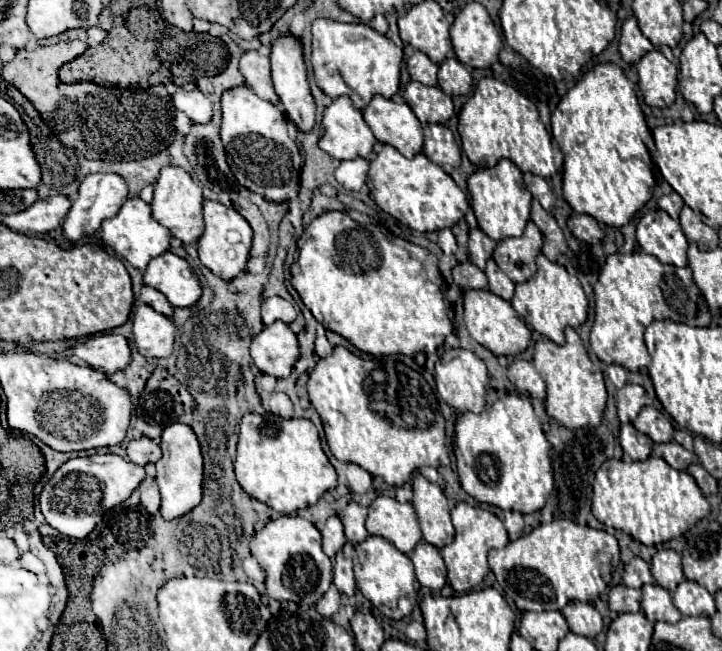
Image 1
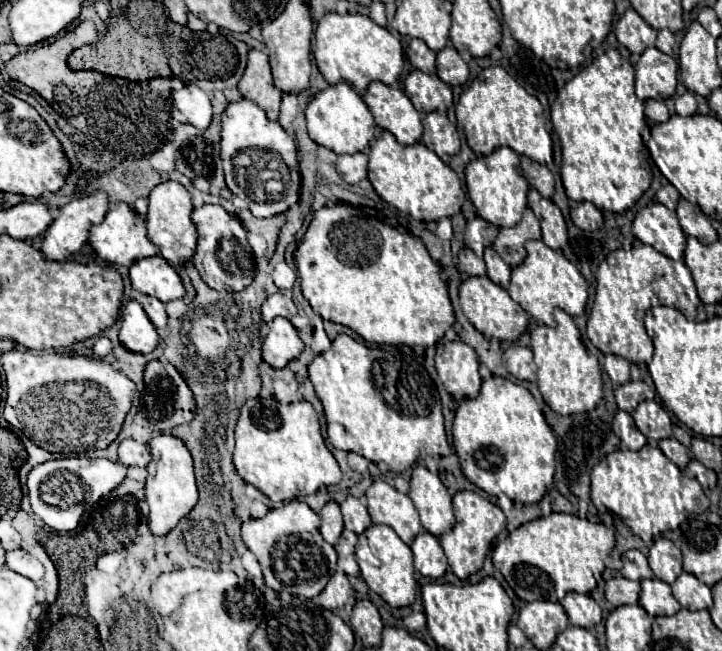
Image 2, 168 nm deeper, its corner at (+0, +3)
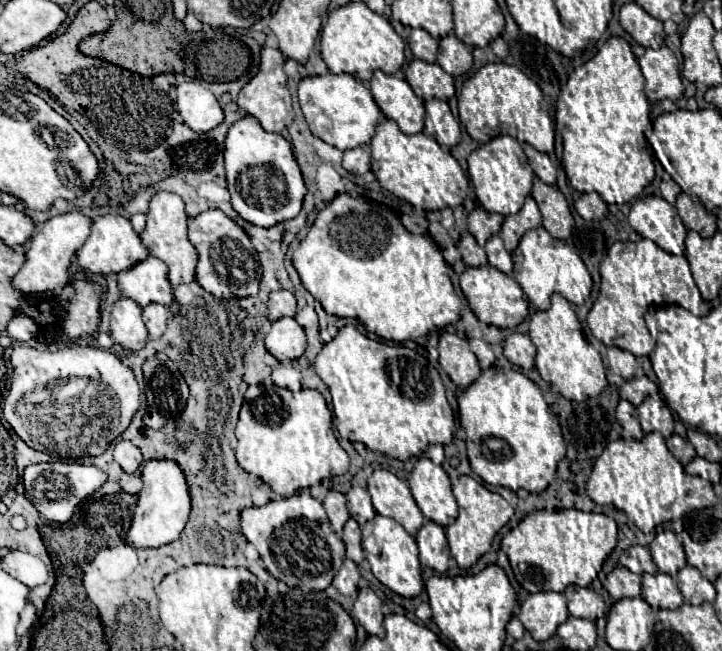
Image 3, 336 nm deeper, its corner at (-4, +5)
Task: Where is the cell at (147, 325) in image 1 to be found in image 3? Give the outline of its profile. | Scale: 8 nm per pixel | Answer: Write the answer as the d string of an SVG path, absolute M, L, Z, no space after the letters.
M120 298L110 316L110 336L116 344L128 350L142 350L148 342L148 330L142 320L142 308L130 300Z

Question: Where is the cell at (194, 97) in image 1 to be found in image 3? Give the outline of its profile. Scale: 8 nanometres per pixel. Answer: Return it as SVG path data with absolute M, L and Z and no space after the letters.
M182 82L176 90L176 110L194 132L210 132L222 122L222 108L210 90L194 82Z

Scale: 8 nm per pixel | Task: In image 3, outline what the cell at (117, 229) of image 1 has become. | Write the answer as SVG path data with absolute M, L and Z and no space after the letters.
M104 214L92 224L92 232L84 246L78 250L78 262L84 270L96 272L96 274L110 274L110 272L122 272L132 268L134 264L148 258L148 248L142 244L140 234L132 228L130 220L120 214Z

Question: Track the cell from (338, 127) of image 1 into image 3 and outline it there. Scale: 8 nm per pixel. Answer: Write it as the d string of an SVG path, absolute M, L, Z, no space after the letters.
M326 74L306 78L300 82L298 98L312 134L322 138L326 144L336 146L338 150L368 146L376 132L378 120L382 118L382 112L376 106L370 90L350 74Z

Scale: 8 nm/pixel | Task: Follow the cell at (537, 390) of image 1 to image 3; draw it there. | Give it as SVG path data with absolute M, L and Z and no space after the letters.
M514 332L514 334L510 334L510 336L506 338L506 342L504 342L504 356L506 356L512 364L516 364L516 366L520 366L520 368L524 368L524 370L530 370L530 368L534 368L536 348L534 348L532 340L528 338L528 334L518 334L518 332Z

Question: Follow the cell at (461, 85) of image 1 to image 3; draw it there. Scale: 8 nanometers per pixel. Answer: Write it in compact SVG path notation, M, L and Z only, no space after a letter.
M448 34L440 40L438 66L452 76L462 76L472 68L472 54L454 34Z

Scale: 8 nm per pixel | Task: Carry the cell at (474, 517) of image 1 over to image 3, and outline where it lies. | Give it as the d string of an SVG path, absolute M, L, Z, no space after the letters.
M460 476L458 478L458 482L454 484L454 496L456 496L460 514L458 514L456 522L446 528L446 538L450 544L452 558L458 562L458 566L462 570L466 570L466 568L474 566L476 560L490 550L492 538L496 536L496 532L502 526L508 524L514 510L510 508L510 504L500 494L490 492L484 484L480 484L472 476Z

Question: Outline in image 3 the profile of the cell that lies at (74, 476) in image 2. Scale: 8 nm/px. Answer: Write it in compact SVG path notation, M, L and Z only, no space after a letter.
M46 462L32 464L24 470L24 490L26 498L36 506L36 510L52 522L66 524L76 512L78 504L100 490L108 480L108 474L98 466L86 466L78 462Z

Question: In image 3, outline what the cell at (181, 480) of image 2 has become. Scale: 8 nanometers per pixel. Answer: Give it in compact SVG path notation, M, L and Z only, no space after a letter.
M168 458L146 460L142 466L142 482L144 486L138 494L138 506L134 510L134 520L128 530L126 542L134 544L136 548L158 548L178 540L192 508L192 498L184 470Z

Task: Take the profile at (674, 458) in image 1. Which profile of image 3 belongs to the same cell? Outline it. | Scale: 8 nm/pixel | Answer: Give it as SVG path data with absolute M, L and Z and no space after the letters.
M674 434L674 436L670 436L670 440L666 440L666 444L668 444L668 448L670 448L670 452L680 460L680 464L688 464L694 456L696 456L696 452L694 452L694 446L688 442L688 440L684 440L684 438L680 438L678 434Z

